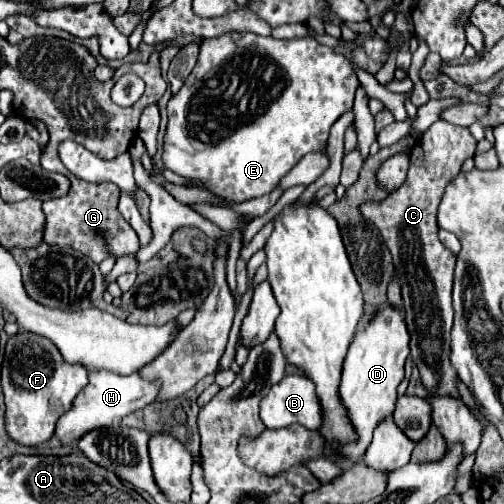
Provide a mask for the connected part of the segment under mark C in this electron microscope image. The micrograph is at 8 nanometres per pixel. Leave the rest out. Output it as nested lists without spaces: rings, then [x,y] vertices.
[[[437,120],[409,152],[407,180],[391,192],[383,202],[361,204],[361,214],[373,222],[391,256],[401,282],[405,322],[411,334],[411,358],[419,368],[421,384],[433,396],[459,396],[459,376],[449,362],[451,352],[451,284],[455,254],[451,254],[437,238],[437,208],[445,186],[461,172],[461,164],[473,156],[477,148],[475,138],[467,128]]]

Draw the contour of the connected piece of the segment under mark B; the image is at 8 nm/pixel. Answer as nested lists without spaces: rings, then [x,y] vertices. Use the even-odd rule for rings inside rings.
[[[301,374],[283,376],[283,380],[273,384],[271,390],[263,396],[263,400],[261,400],[261,420],[267,428],[285,428],[285,426],[291,426],[291,424],[301,424],[309,430],[317,430],[323,422],[323,414],[321,414],[321,404],[315,396],[315,384]]]

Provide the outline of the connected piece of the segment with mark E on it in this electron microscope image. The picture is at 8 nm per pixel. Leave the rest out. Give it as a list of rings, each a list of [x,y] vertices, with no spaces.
[[[229,32],[225,36],[213,38],[213,40],[201,40],[199,44],[199,60],[193,68],[193,72],[189,74],[189,78],[185,80],[183,88],[179,90],[177,96],[173,96],[169,100],[167,112],[169,112],[169,122],[167,122],[167,132],[163,138],[163,166],[183,178],[187,178],[187,188],[201,188],[211,192],[213,196],[221,198],[227,204],[239,204],[239,202],[247,202],[259,196],[269,194],[279,182],[281,178],[305,156],[311,152],[319,152],[321,148],[327,146],[327,138],[329,138],[329,128],[333,126],[333,122],[345,114],[347,110],[353,108],[353,96],[355,90],[359,86],[357,74],[353,64],[341,56],[335,54],[333,48],[319,44],[315,38],[293,38],[293,40],[275,40],[271,36],[257,36],[257,34],[237,34],[237,32]]]

